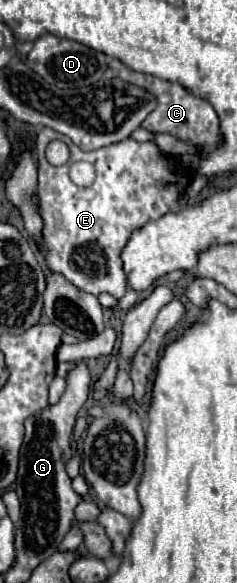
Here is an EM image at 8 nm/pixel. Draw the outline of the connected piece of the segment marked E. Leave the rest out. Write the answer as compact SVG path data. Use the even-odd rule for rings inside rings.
M40 128L36 152L38 152L38 160L40 160L38 200L40 200L40 214L44 218L46 264L48 264L48 268L54 270L54 272L60 272L66 280L70 280L74 286L78 286L84 292L90 292L94 296L98 296L100 292L108 292L114 298L122 298L124 292L128 290L128 282L126 282L126 274L122 270L120 250L124 248L132 230L144 226L146 222L152 222L160 216L164 216L168 212L180 210L178 196L186 190L186 186L190 182L190 174L184 172L184 170L170 170L166 156L158 150L158 146L154 142L136 142L132 138L104 146L104 148L98 148L98 150L82 152L76 144L72 144L72 140L68 140L68 136L60 134L52 128ZM50 140L62 140L62 142L68 144L70 160L64 166L52 166L44 158L44 150L46 150ZM78 160L86 160L96 168L96 180L90 188L76 186L68 176L72 162L78 162ZM116 186L118 186L118 204L104 204L104 190L106 190L106 194L110 194L110 190L114 194Z

